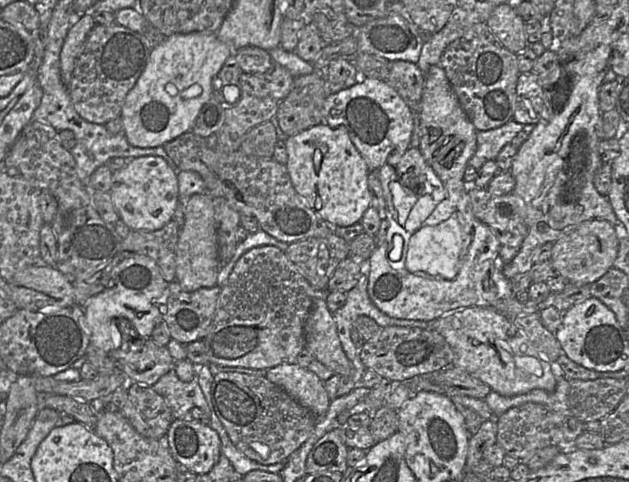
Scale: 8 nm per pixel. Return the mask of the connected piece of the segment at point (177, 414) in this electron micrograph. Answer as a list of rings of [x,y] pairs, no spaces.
[[[174,367],[152,387],[169,405],[173,419],[194,420],[190,414],[194,407],[202,409],[209,418],[211,417],[211,406],[205,399],[198,381],[181,381]]]

